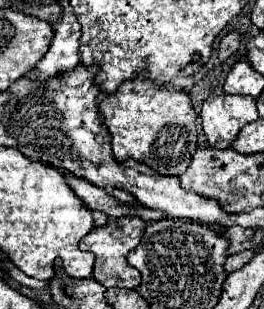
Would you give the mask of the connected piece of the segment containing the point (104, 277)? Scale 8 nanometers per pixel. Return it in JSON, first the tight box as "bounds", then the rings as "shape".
{"bounds":[79,215,145,289],"shape":[[[127,215],[127,217],[119,217],[119,219],[109,219],[103,227],[91,229],[91,233],[85,239],[81,239],[79,249],[89,251],[97,257],[95,267],[93,267],[93,277],[101,285],[105,285],[107,289],[109,287],[125,287],[125,289],[139,287],[141,273],[127,263],[127,253],[139,245],[139,241],[143,237],[143,229],[145,229],[145,221],[141,217]]]}

